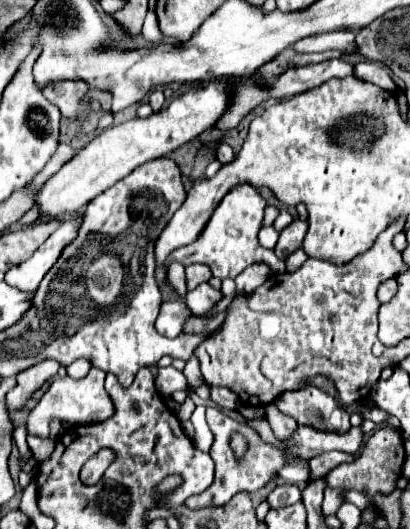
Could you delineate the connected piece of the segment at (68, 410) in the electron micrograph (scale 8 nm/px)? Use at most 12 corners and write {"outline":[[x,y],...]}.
{"outline":[[105,372],[53,378],[27,418],[49,437],[51,420],[97,424],[113,412]]}

